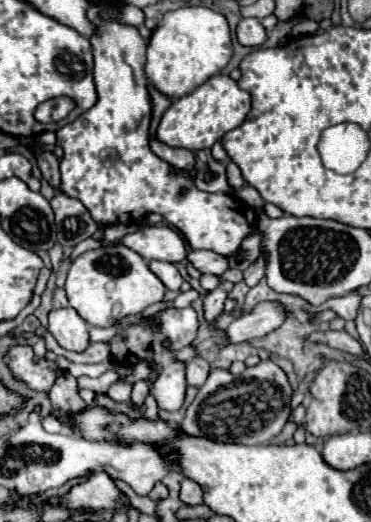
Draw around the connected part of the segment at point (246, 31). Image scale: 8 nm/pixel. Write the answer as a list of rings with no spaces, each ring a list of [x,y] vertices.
[[[242,18],[236,26],[236,38],[242,46],[260,46],[266,40],[266,30],[256,18]]]

